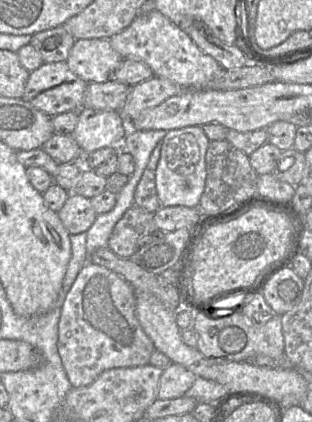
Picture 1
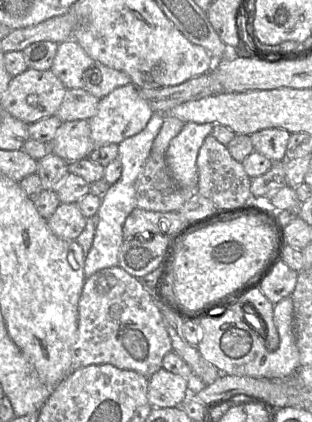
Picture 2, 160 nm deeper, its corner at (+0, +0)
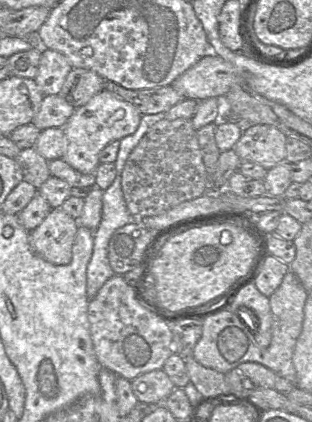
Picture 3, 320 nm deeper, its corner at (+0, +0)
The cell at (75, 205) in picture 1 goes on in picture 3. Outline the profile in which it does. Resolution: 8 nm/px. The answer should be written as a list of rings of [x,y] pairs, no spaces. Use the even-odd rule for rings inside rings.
[[[60,207],[52,208],[43,221],[29,232],[31,250],[47,262],[56,265],[70,263],[78,220]]]

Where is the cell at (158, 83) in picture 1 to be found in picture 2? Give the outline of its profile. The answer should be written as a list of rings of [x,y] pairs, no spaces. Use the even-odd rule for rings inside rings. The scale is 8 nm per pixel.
[[[132,83],[118,87],[99,100],[96,114],[88,119],[91,137],[95,147],[118,144],[144,129],[154,111],[139,94],[139,88]]]

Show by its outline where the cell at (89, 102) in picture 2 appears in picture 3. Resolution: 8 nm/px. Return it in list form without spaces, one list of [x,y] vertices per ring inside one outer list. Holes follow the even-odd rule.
[[[60,94],[44,96],[31,123],[40,131],[50,127],[63,127],[75,108]]]

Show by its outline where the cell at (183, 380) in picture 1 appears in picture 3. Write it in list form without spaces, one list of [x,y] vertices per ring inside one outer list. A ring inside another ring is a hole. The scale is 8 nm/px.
[[[163,369],[139,375],[131,380],[131,388],[138,402],[163,404],[175,386]]]

